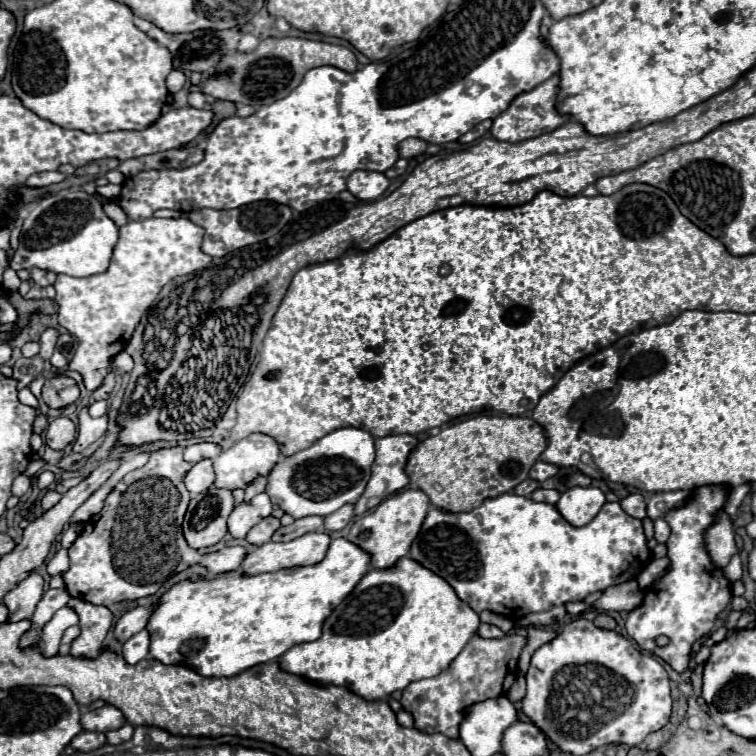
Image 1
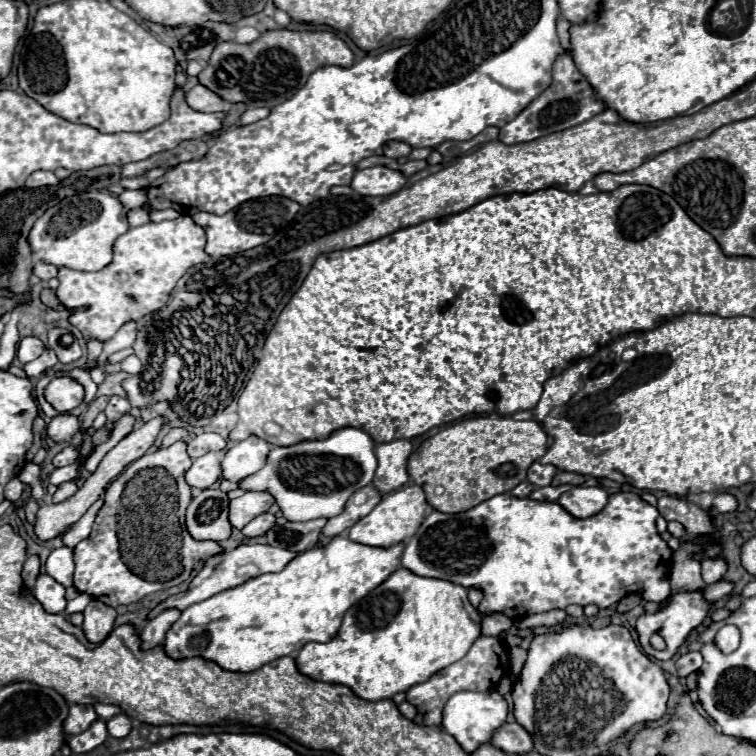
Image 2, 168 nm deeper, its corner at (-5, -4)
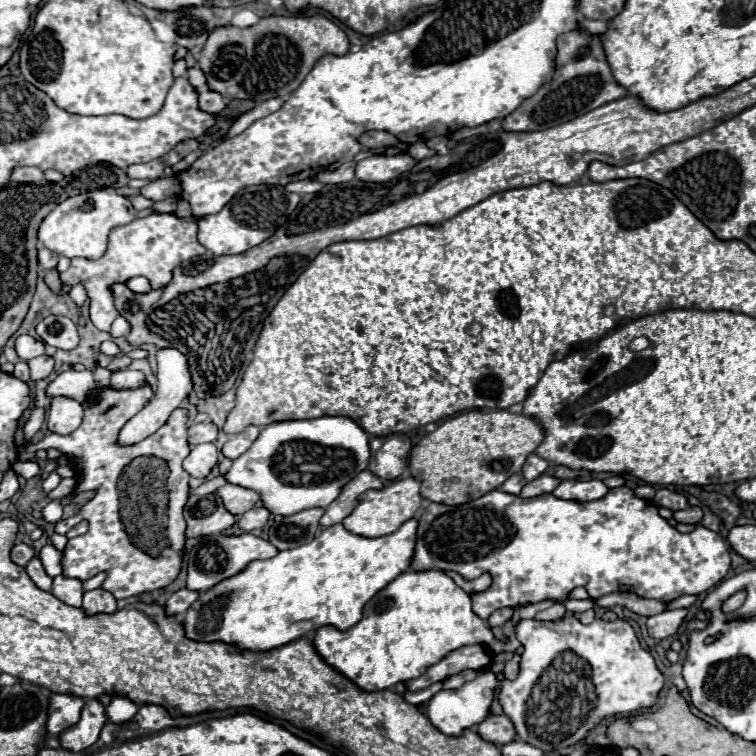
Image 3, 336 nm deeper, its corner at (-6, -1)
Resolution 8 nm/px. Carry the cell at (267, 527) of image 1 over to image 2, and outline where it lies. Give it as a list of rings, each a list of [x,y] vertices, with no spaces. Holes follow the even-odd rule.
[[[263,512],[263,514],[255,516],[241,532],[243,532],[247,538],[257,538],[257,536],[263,536],[273,524],[275,524],[275,516],[273,516],[271,512]]]

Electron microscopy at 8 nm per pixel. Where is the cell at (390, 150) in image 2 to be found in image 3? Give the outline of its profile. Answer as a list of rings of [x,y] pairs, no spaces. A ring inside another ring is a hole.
[[[368,131],[360,137],[360,143],[368,149],[382,149],[382,147],[390,147],[390,145],[396,145],[398,139],[388,133],[388,131]]]

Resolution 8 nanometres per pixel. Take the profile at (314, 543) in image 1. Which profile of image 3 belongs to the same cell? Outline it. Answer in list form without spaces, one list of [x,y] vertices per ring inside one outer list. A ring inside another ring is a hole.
[[[242,533],[238,537],[228,537],[228,535],[200,537],[186,551],[188,589],[204,593],[204,591],[208,591],[208,587],[214,587],[216,583],[244,571],[244,567],[248,567],[248,563],[252,563],[256,559],[272,559],[276,553],[278,553],[278,549],[272,547],[270,541],[264,541],[262,537],[256,537],[250,533]]]

